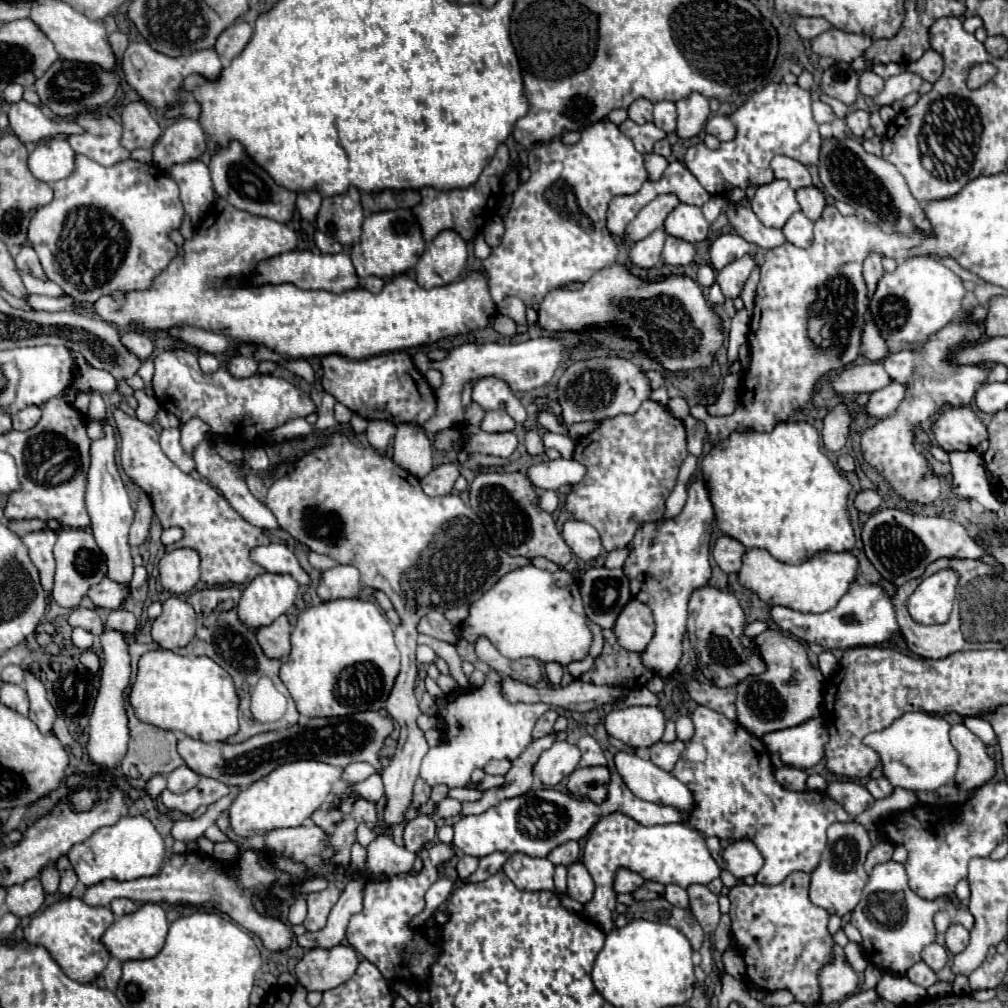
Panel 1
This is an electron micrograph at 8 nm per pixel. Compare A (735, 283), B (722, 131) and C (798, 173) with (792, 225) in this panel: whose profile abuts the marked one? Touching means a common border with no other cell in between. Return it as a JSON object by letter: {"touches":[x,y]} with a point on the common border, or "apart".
{"A":"apart","B":"apart","C":"apart"}

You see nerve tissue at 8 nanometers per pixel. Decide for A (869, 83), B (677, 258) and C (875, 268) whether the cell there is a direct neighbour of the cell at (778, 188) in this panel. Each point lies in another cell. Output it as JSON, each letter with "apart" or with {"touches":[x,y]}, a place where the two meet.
{"A":"apart","B":"apart","C":"apart"}

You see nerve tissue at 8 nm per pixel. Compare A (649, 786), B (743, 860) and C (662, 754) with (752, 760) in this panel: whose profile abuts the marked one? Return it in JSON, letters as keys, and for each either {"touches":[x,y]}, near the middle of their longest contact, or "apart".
{"A":{"touches":[686,786]},"B":{"touches":[755,847]},"C":{"touches":[677,760]}}

